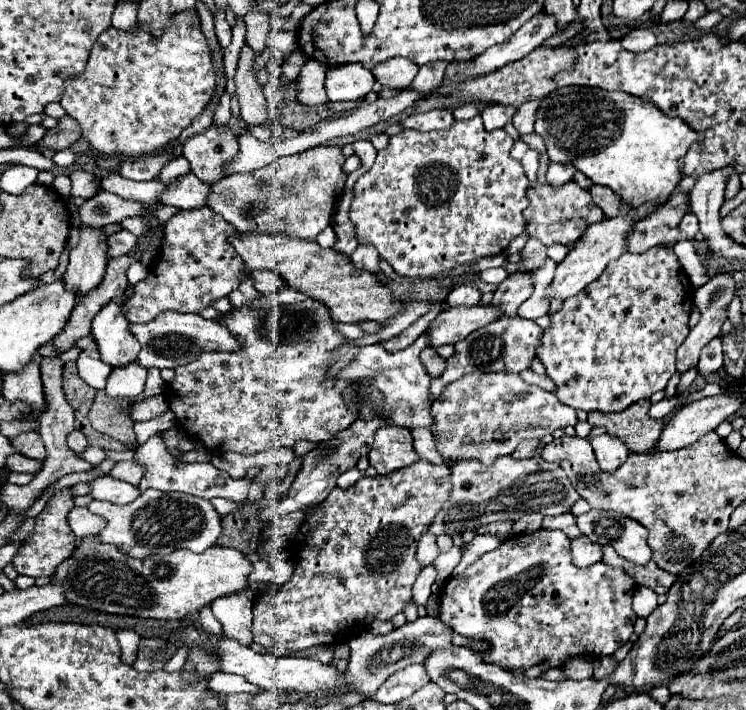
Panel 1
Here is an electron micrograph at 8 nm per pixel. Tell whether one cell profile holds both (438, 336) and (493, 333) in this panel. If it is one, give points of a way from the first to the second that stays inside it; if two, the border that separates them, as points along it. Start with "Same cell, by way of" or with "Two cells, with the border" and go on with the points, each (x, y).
Two cells, with the border (453, 345), (460, 342), (460, 340), (464, 340), (470, 334), (480, 332), (484, 326), (503, 318), (503, 316)

